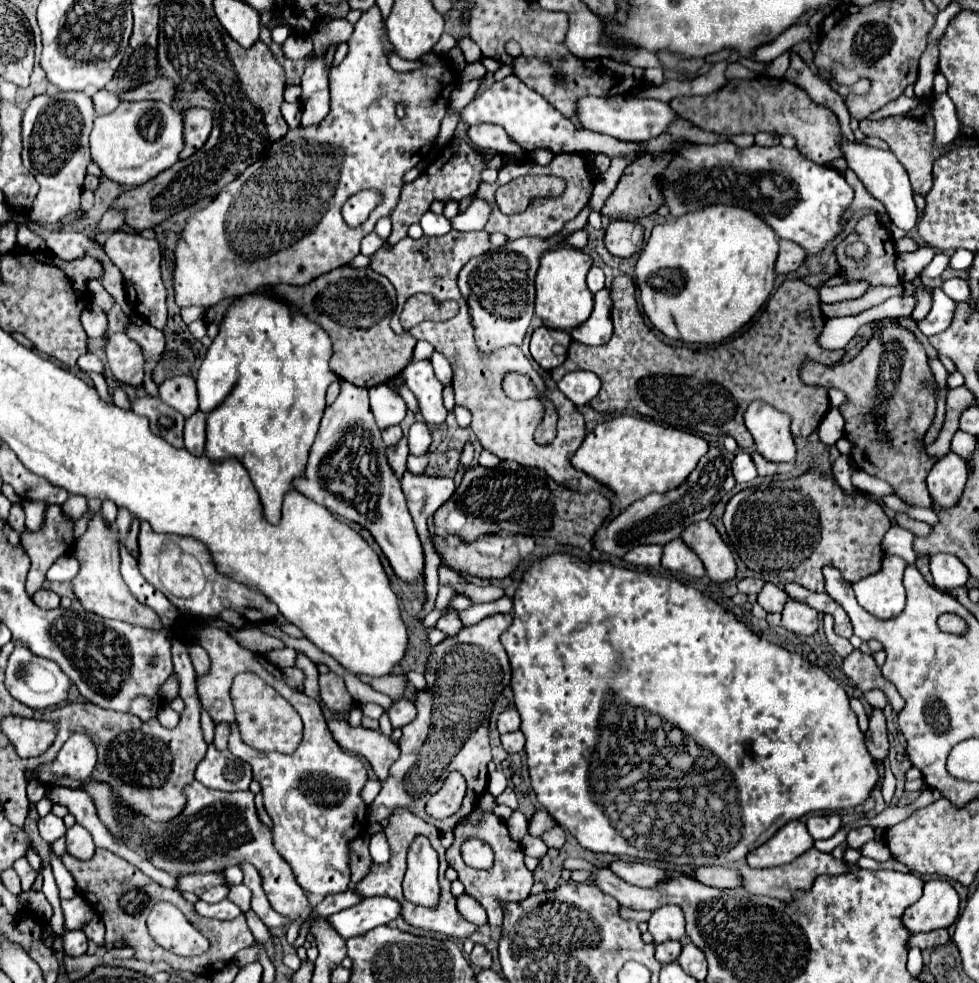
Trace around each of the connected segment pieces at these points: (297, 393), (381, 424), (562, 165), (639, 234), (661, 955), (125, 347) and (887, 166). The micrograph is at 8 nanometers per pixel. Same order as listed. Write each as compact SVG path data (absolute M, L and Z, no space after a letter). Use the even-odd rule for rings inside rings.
M258 288L236 298L226 310L222 322L218 324L218 336L212 340L198 370L196 384L200 410L208 414L206 456L210 460L238 458L250 472L266 518L274 524L280 520L282 498L292 490L292 480L306 468L308 450L314 442L322 412L326 408L326 388L336 380L328 366L330 358L332 342L324 328L300 314L298 308L284 304L284 300L276 300L268 288Z
M386 384L370 388L368 394L370 394L370 408L374 412L374 418L376 418L376 424L380 430L394 426L394 424L400 424L404 420L408 406Z
M552 160L548 166L538 166L534 162L522 162L522 164L506 164L500 168L500 174L498 174L498 180L494 184L480 184L478 188L478 196L486 198L490 204L492 204L492 216L486 224L486 230L488 232L502 232L504 236L508 236L508 240L516 240L516 238L522 238L522 236L538 236L538 238L550 238L554 234L558 234L564 224L568 220L572 220L574 216L578 216L578 212L588 204L588 198L592 194L592 188L594 188L594 176L584 170L584 160ZM524 174L544 174L544 176L560 176L564 178L566 182L566 190L564 194L556 196L556 198L534 198L528 206L526 212L522 214L516 214L516 216L506 216L498 210L496 202L494 202L494 192L498 186L502 184L508 184L510 180L514 178L520 178Z
M612 220L606 228L604 244L612 256L630 258L644 246L644 228L638 222Z
M668 940L668 942L656 946L656 960L660 964L670 964L670 962L676 962L678 960L680 952L682 952L682 942Z
M126 334L110 336L106 344L106 356L116 360L116 380L130 386L140 386L144 378L144 356L142 348Z
M846 138L842 142L842 150L844 150L844 158L848 162L848 168L862 180L866 190L886 206L890 220L898 228L910 232L918 224L918 210L916 210L916 204L914 204L914 198L912 198L912 188L910 188L906 168L896 160L896 156L890 150L868 148L868 146L850 142Z

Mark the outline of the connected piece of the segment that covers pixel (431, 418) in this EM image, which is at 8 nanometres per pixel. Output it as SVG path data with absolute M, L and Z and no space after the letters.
M428 360L412 362L402 372L404 384L418 400L418 412L428 424L442 424L448 410L442 404L442 384L436 380L432 364Z

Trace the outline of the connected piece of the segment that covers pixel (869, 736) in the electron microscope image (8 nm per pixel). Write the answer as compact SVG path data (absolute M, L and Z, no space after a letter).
M880 710L872 712L870 718L870 728L866 732L866 746L868 752L872 754L872 758L876 762L884 762L884 758L888 756L888 740L886 740L886 720L884 714Z

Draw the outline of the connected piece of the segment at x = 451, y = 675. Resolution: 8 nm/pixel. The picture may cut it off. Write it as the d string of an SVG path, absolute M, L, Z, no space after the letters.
M494 614L470 628L462 628L456 636L446 638L432 648L424 672L428 688L414 698L418 716L402 726L402 738L398 742L402 754L392 764L388 778L382 782L380 794L370 804L370 822L384 822L394 808L404 806L422 820L434 824L440 832L452 830L456 820L436 820L424 810L428 794L432 796L438 792L440 784L452 770L460 770L468 784L468 796L454 818L464 818L472 810L472 802L484 794L488 780L486 766L492 760L488 738L490 714L496 698L510 684L510 662L500 644L500 634L510 624L510 614Z

